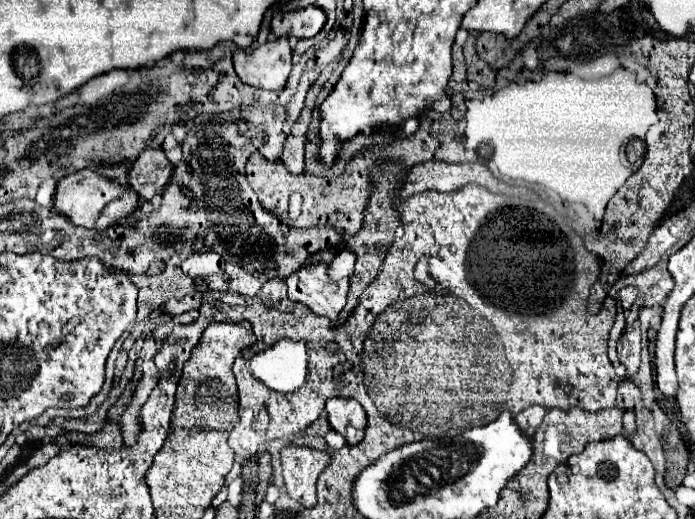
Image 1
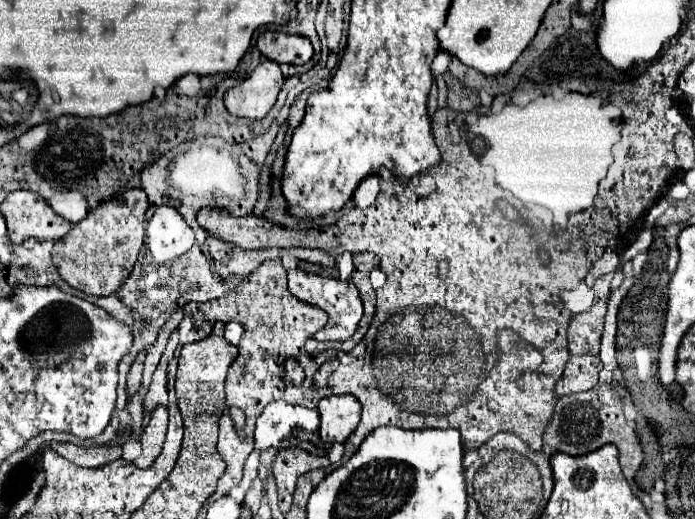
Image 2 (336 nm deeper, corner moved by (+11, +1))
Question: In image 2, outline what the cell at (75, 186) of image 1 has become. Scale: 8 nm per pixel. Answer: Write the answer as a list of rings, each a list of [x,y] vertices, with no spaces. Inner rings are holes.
[[[33,191],[9,193],[1,203],[1,215],[7,221],[11,243],[17,245],[31,237],[37,241],[59,241],[73,227]]]

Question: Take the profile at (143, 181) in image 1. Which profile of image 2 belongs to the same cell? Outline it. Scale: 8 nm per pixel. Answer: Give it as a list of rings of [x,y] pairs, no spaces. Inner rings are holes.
[[[143,189],[119,193],[115,199],[97,207],[95,213],[89,211],[83,221],[73,225],[65,239],[53,245],[53,265],[61,279],[87,295],[103,297],[115,293],[127,281],[141,251],[145,237],[145,211],[147,195]]]

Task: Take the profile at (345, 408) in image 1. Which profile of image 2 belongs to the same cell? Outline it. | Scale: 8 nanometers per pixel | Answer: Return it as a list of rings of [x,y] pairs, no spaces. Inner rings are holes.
[[[335,395],[319,401],[319,435],[329,443],[343,443],[359,425],[361,403],[353,395]]]

